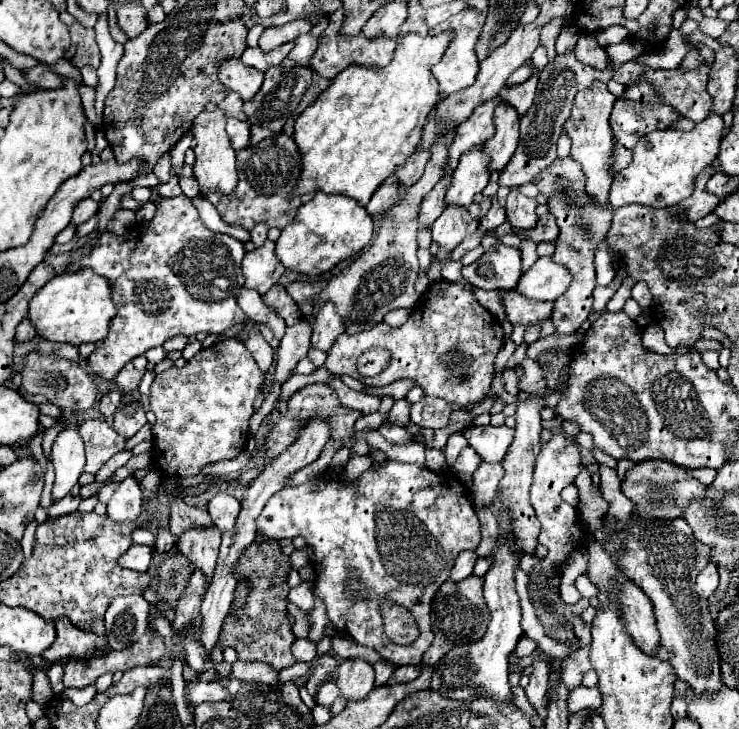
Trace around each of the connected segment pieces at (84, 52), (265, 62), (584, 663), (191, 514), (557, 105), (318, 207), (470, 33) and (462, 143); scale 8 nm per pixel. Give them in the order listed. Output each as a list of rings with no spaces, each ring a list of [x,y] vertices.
[[[63,12],[61,20],[67,24],[69,32],[71,32],[71,46],[67,50],[67,56],[71,60],[71,64],[79,70],[83,66],[93,66],[95,70],[99,68],[101,62],[101,54],[99,54],[99,46],[95,42],[95,34],[93,30],[87,30],[79,24],[77,18],[73,18],[71,14]]]
[[[287,42],[287,44],[283,44],[283,46],[279,46],[279,48],[271,50],[271,52],[261,52],[259,48],[247,48],[243,52],[241,60],[243,60],[243,64],[253,66],[253,68],[265,72],[269,66],[281,64],[281,60],[287,58],[287,54],[293,50],[293,46],[295,46],[293,42]]]
[[[583,646],[579,648],[577,652],[573,652],[565,662],[563,662],[563,674],[561,674],[561,680],[567,684],[569,690],[577,688],[581,684],[581,678],[585,672],[589,672],[593,666],[591,666],[591,660],[589,660],[589,646]]]
[[[173,496],[171,498],[171,532],[181,538],[183,532],[191,530],[191,528],[209,528],[209,524],[213,526],[213,520],[209,518],[209,514],[205,510],[187,506],[183,496]]]
[[[573,50],[567,54],[557,54],[553,60],[549,60],[547,66],[539,74],[539,84],[537,84],[537,94],[535,94],[533,106],[521,118],[519,146],[511,158],[511,164],[507,164],[507,168],[503,168],[501,176],[499,176],[499,186],[513,188],[513,186],[533,182],[533,178],[557,158],[557,138],[563,132],[563,124],[570,116],[575,92],[589,88],[595,80],[601,80],[607,84],[613,78],[613,74],[614,71],[610,68],[599,72],[599,70],[579,62]]]
[[[317,192],[299,208],[295,220],[281,230],[275,254],[287,270],[305,276],[321,276],[335,268],[339,262],[359,254],[371,242],[371,236],[373,220],[363,206],[343,194],[329,196]]]
[[[465,8],[461,10],[457,16],[449,18],[447,22],[435,26],[429,30],[429,34],[441,34],[441,32],[451,32],[451,42],[441,58],[441,62],[437,66],[433,66],[433,76],[437,78],[439,82],[439,88],[445,92],[445,94],[455,94],[459,90],[463,90],[465,86],[471,86],[475,82],[475,76],[479,72],[479,62],[477,62],[477,56],[475,56],[475,42],[481,34],[481,28],[485,24],[485,16],[473,8]]]
[[[493,98],[487,104],[479,106],[473,116],[457,128],[457,136],[455,142],[451,144],[449,150],[449,160],[451,160],[451,168],[447,168],[447,174],[451,174],[451,170],[455,170],[455,164],[459,162],[459,156],[463,152],[467,152],[471,146],[479,146],[485,144],[493,134],[495,134],[495,126],[493,126],[493,110],[497,104],[503,104],[501,98]]]

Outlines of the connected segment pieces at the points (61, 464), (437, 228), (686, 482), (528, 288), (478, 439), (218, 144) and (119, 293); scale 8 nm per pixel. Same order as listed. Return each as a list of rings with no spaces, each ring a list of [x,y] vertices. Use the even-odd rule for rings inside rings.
[[[67,426],[53,442],[51,450],[53,466],[55,466],[55,486],[53,486],[53,498],[61,500],[69,490],[77,484],[83,466],[85,466],[85,450],[83,450],[83,438],[79,434],[77,426]]]
[[[449,204],[443,214],[433,222],[433,240],[451,252],[463,238],[477,230],[477,220],[457,204]]]
[[[647,460],[647,462],[637,464],[633,470],[629,470],[625,482],[621,484],[621,490],[627,498],[635,502],[633,514],[647,520],[679,518],[683,508],[689,504],[689,500],[703,498],[705,494],[705,486],[697,482],[689,470],[679,468],[675,464],[667,464],[665,460]]]
[[[543,256],[521,276],[517,286],[525,298],[555,300],[569,288],[569,284],[571,272],[549,256]]]
[[[477,426],[477,428],[465,428],[463,436],[467,436],[469,446],[481,456],[485,462],[501,462],[501,458],[507,454],[507,448],[511,446],[515,430],[509,426]]]
[[[211,110],[211,112],[201,112],[195,118],[195,124],[191,128],[193,138],[197,140],[195,146],[195,166],[193,174],[201,186],[201,194],[207,192],[221,192],[221,194],[231,194],[237,184],[237,168],[235,168],[235,150],[231,148],[231,140],[225,132],[225,122],[227,116],[223,110]]]
[[[185,194],[175,198],[161,196],[155,216],[149,222],[133,224],[123,236],[103,232],[93,242],[91,252],[67,268],[67,272],[91,268],[107,278],[117,306],[103,346],[95,348],[87,360],[93,374],[113,380],[129,360],[143,356],[149,348],[161,346],[177,334],[223,334],[237,322],[249,322],[237,306],[237,290],[243,280],[221,280],[243,278],[241,260],[243,242],[205,228]]]

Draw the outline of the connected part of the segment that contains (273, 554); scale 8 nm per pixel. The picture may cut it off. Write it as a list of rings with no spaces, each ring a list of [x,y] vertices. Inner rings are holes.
[[[257,534],[255,542],[243,552],[243,558],[235,564],[233,576],[235,580],[249,580],[249,596],[239,612],[235,616],[227,616],[221,638],[219,638],[219,648],[235,648],[237,660],[259,660],[275,670],[283,670],[287,666],[293,666],[297,660],[291,652],[293,642],[297,640],[291,624],[287,620],[287,604],[289,604],[289,586],[287,586],[287,576],[291,572],[291,560],[289,556],[283,554],[281,546],[277,540],[265,538]]]

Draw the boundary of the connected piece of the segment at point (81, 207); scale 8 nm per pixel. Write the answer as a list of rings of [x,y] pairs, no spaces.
[[[91,198],[81,200],[81,202],[73,208],[73,220],[71,220],[71,224],[79,226],[79,224],[87,222],[95,212],[97,212],[97,202],[95,202],[95,200],[91,200]]]

